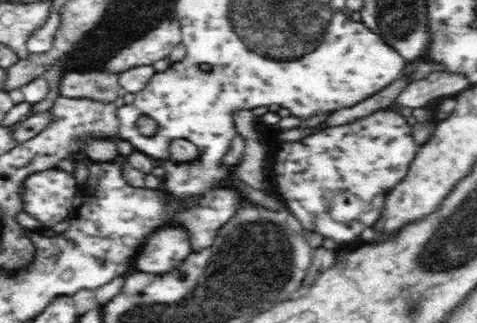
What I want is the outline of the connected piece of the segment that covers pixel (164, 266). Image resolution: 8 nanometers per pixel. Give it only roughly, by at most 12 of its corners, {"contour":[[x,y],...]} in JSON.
{"contour":[[170,223],[150,235],[134,263],[165,275],[192,253],[187,233]]}

